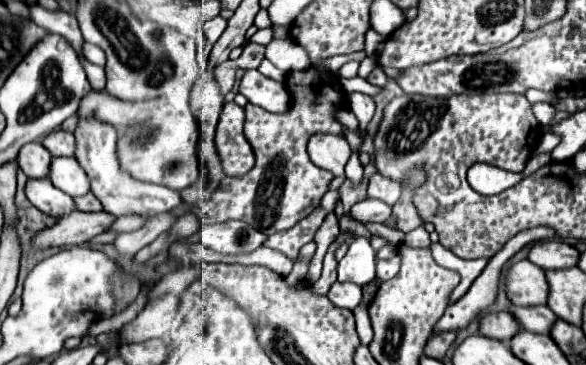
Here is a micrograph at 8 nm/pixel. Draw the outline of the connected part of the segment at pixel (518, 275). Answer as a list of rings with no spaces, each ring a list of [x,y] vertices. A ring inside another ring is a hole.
[[[528,260],[512,264],[506,272],[506,296],[514,306],[546,304],[548,282],[544,270]]]

